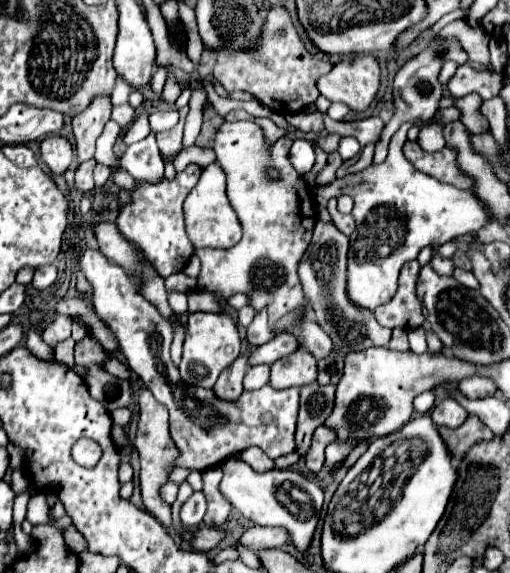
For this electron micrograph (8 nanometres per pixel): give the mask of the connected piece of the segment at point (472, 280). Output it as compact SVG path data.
M456 269L456 271L454 271L454 279L456 279L458 283L462 283L464 287L468 287L468 289L478 289L478 287L480 287L480 283L478 283L478 279L474 277L472 271Z

